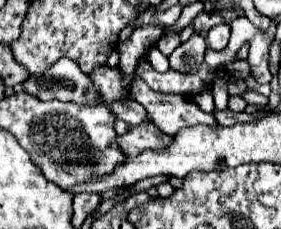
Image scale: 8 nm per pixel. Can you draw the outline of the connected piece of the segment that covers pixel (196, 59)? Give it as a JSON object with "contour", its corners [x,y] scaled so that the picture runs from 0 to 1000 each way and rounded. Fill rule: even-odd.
{"contour":[[[687,153],[665,188],[644,188],[601,240],[609,301],[644,310],[644,319],[694,319],[694,301],[708,301],[708,275],[722,275],[730,214],[737,214],[730,170],[715,153]]]}

